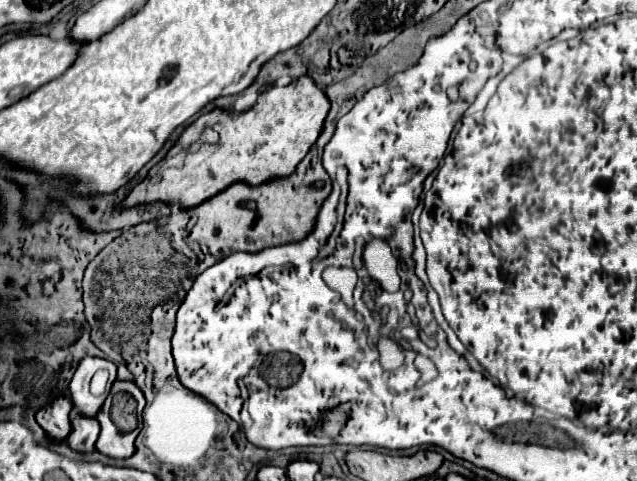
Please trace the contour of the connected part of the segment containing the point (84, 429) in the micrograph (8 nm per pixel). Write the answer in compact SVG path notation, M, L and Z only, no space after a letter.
M73 416L71 424L73 424L73 430L67 438L69 448L79 454L95 452L95 440L99 436L99 422L97 420L83 420L83 416Z

